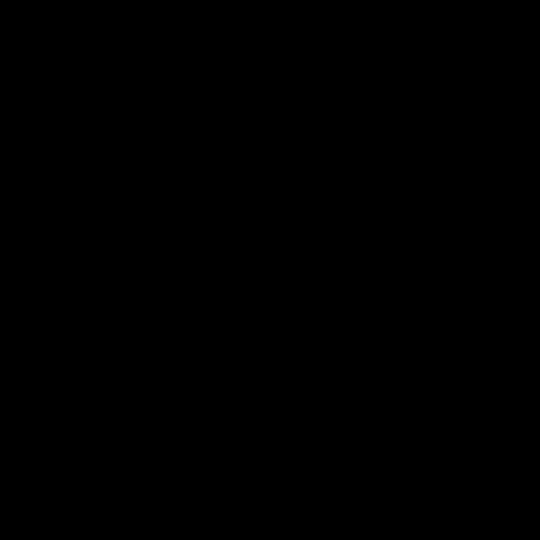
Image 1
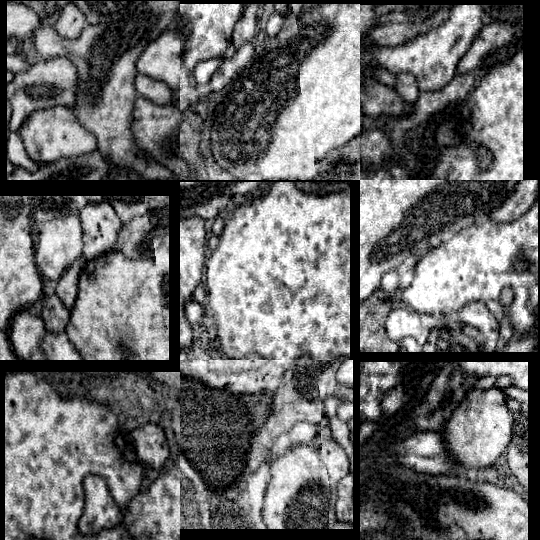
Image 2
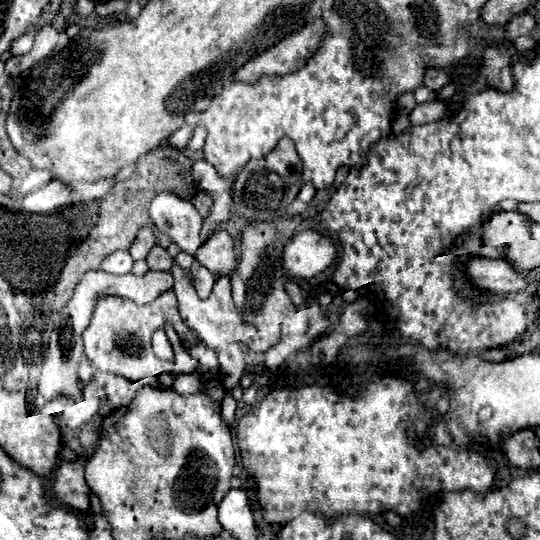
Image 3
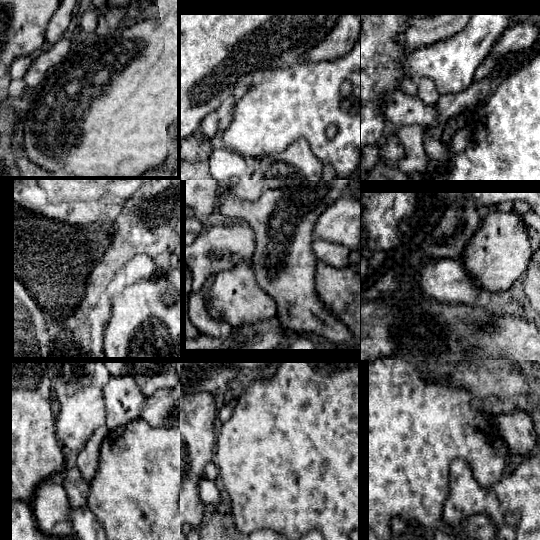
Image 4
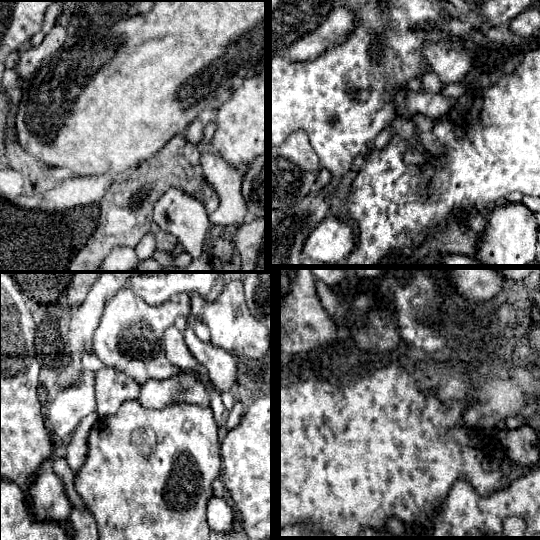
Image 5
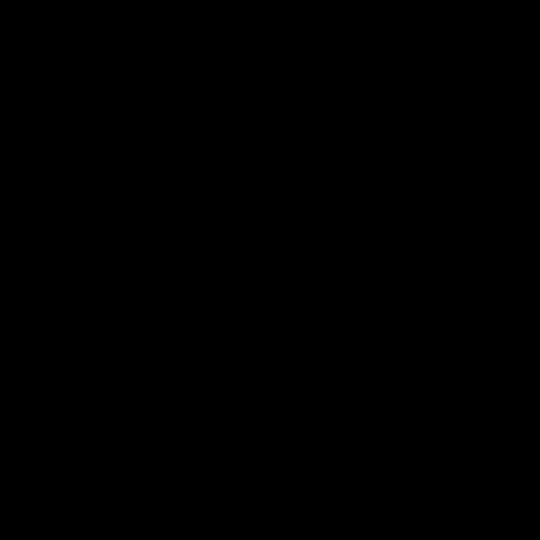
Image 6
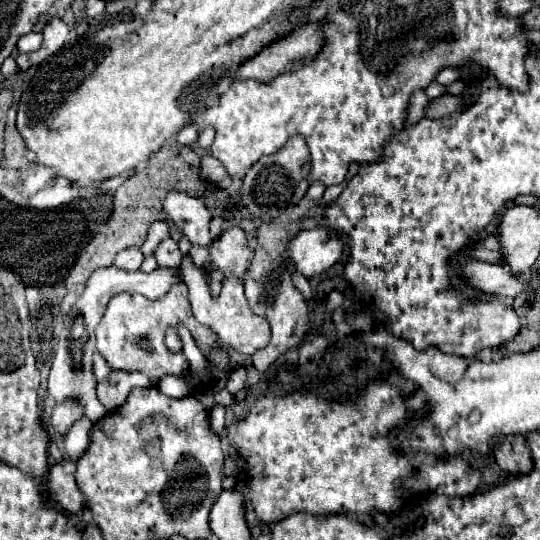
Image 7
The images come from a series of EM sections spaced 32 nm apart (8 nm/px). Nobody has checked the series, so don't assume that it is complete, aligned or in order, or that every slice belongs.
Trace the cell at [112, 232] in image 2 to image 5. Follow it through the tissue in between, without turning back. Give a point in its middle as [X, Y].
[114, 387]

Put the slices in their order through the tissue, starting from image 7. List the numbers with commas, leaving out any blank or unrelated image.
7, 3, 5, 4, 2

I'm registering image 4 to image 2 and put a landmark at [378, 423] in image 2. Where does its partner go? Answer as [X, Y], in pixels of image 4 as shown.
[392, 250]

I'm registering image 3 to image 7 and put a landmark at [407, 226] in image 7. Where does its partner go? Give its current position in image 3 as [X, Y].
[396, 230]

